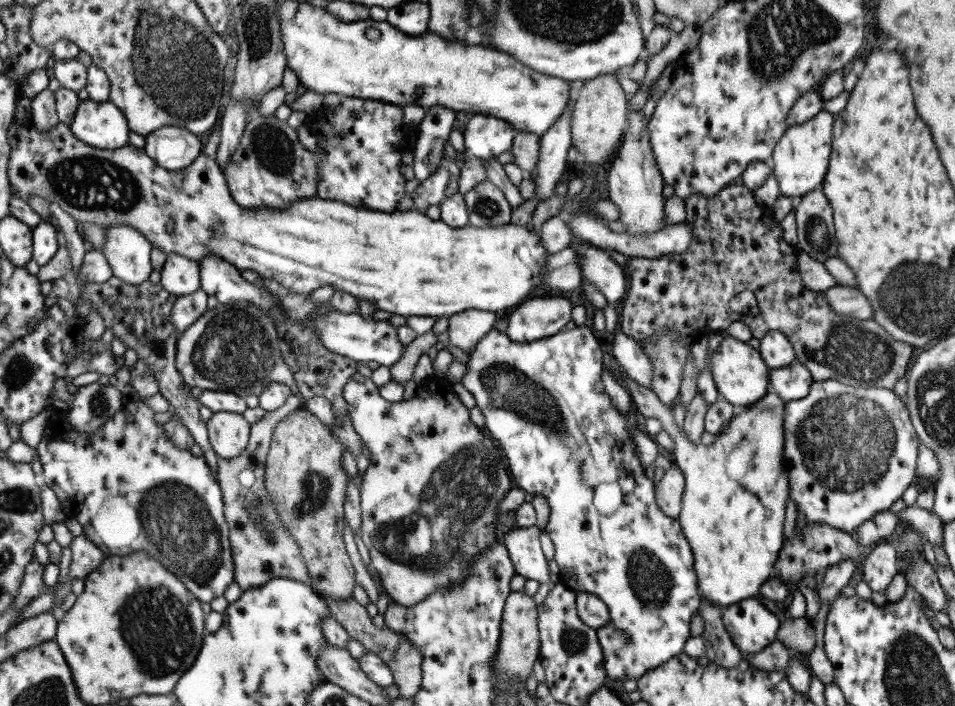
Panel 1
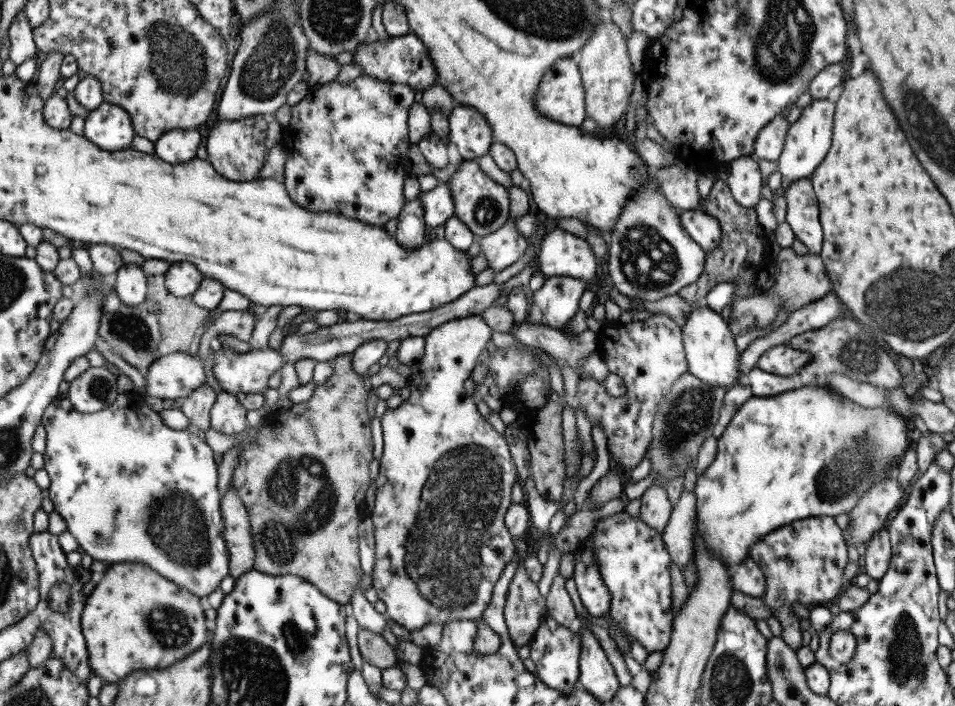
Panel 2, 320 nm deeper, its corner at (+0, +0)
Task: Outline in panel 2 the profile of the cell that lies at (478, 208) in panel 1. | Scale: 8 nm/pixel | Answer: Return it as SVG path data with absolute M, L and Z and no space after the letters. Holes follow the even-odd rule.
M462 159L456 169L457 174L446 181L454 204L452 216L456 216L477 239L501 228L507 219L507 189L488 178L479 169L476 160Z

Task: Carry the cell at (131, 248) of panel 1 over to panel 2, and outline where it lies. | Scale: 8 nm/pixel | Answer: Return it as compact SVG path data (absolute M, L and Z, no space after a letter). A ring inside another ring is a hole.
M126 261L124 267L112 278L119 298L129 306L143 304L148 296L148 273L132 261Z

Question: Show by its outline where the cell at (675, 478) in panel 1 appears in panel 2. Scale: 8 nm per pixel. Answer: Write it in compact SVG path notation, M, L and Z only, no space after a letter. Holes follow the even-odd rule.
M652 485L639 497L639 519L661 533L669 519L672 507L663 486Z

